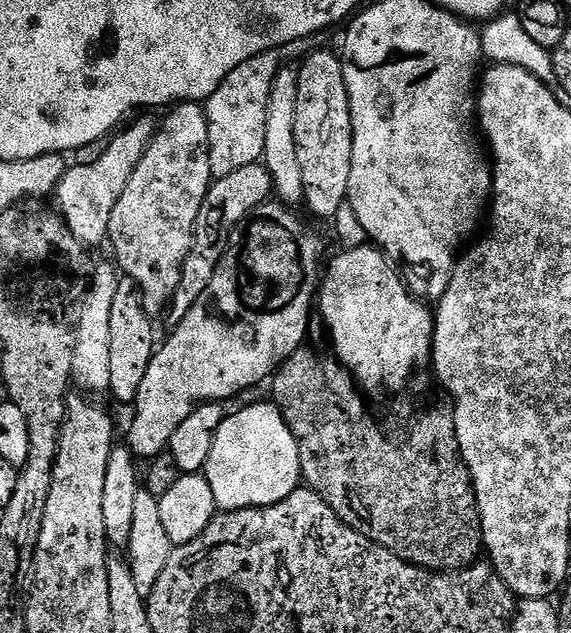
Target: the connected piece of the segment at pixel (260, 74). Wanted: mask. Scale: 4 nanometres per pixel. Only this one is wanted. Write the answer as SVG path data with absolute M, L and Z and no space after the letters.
M310 35L290 41L254 57L234 68L221 82L220 87L203 103L208 123L209 172L211 179L218 181L232 175L237 169L259 163L265 145L265 129L268 126L268 99L272 84L285 65L286 58L302 60L319 49L319 37Z

